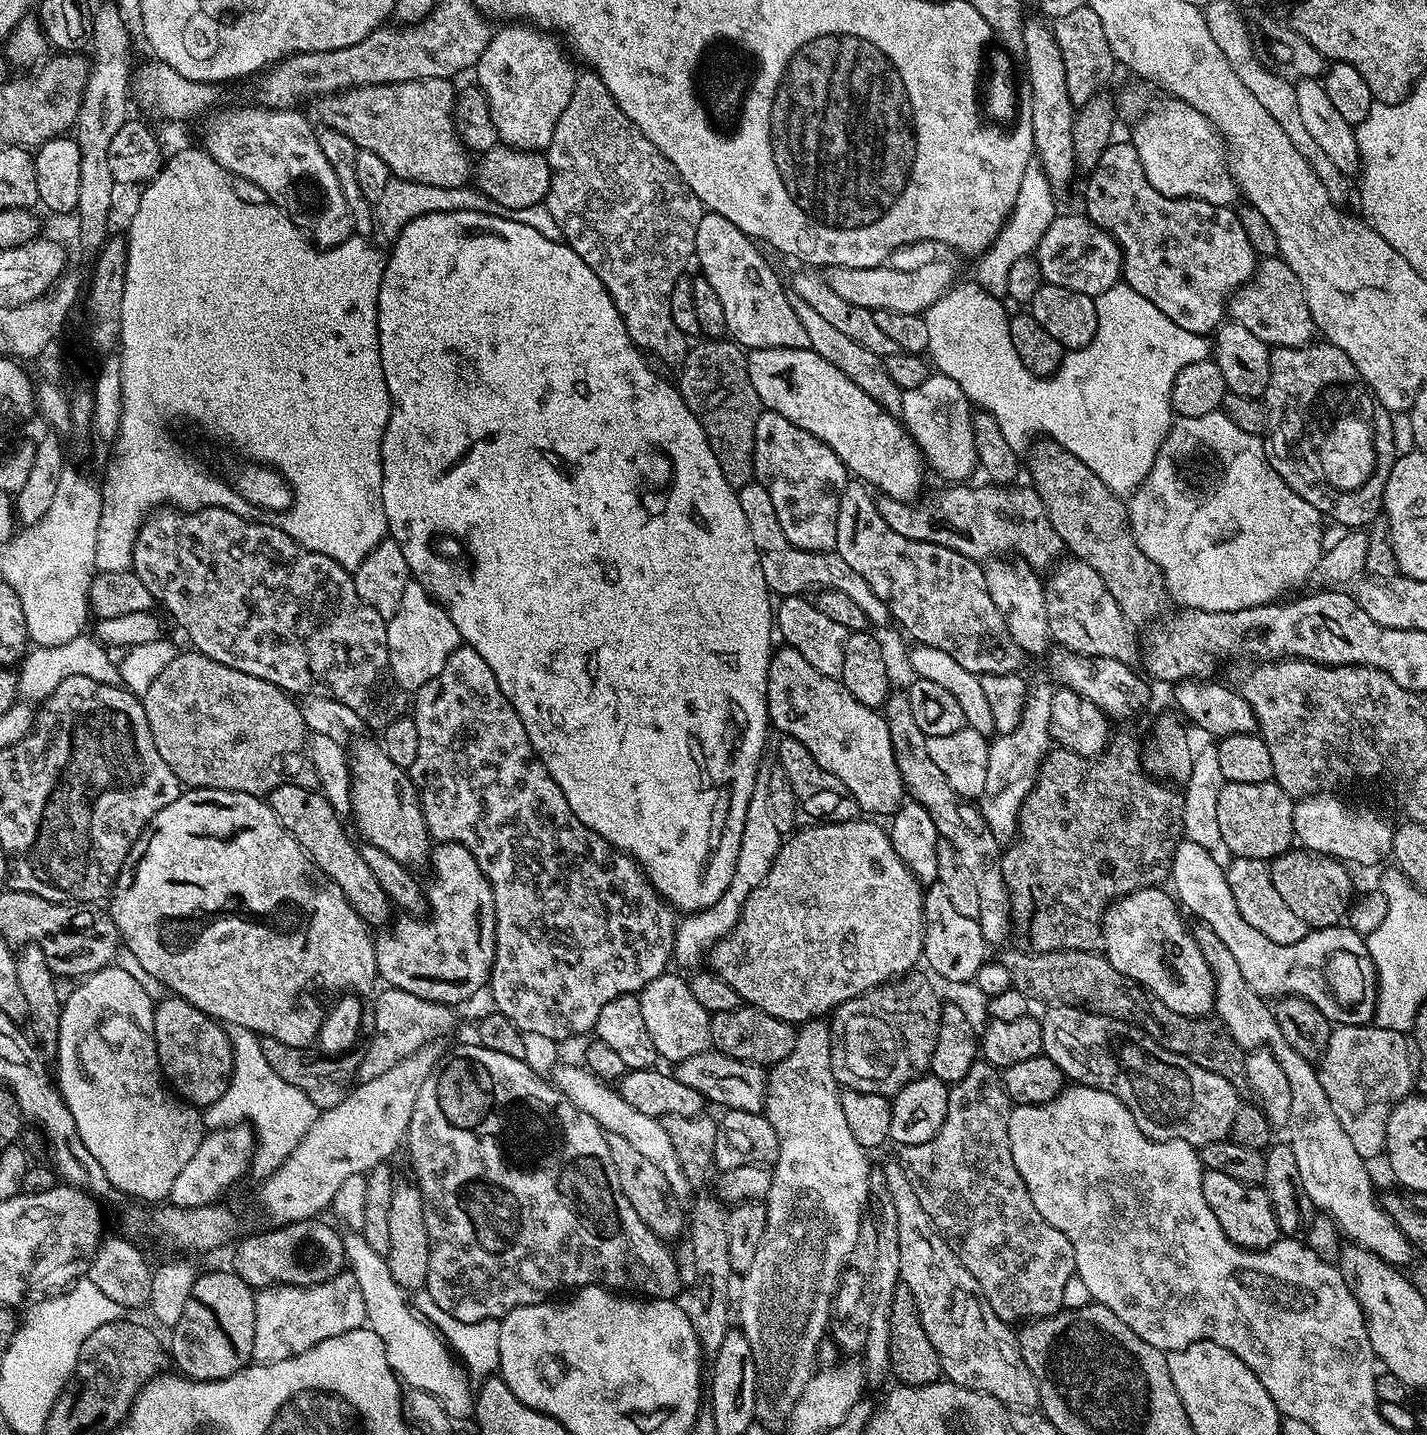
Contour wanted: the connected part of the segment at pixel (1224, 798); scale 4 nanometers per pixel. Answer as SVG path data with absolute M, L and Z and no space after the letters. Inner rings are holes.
M1270 779L1266 782L1234 782L1229 784L1227 782L1222 786L1222 794L1218 794L1218 830L1220 831L1220 843L1226 849L1229 848L1229 853L1232 856L1241 856L1242 858L1254 858L1255 860L1262 860L1271 862L1275 856L1281 856L1283 852L1289 851L1294 844L1294 833L1292 830L1292 806L1294 800L1286 794L1286 790L1282 790L1282 786L1278 786L1275 780Z

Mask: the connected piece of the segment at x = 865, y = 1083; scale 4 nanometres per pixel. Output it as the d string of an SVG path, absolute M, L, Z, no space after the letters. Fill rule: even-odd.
M913 970L848 1001L848 1013L832 1041L837 1084L891 1098L931 1069L940 1033L942 999L932 985L933 977L928 976Z

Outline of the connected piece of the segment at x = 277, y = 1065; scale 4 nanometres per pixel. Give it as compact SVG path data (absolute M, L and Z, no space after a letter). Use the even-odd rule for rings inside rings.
M267 1038L261 1039L262 1054L266 1054L266 1063L270 1070L282 1078L282 1082L290 1082L290 1086L298 1086L314 1102L318 1110L338 1106L352 1091L356 1080L356 1071L360 1065L361 1053L351 1050L343 1055L325 1055L316 1050L286 1046L286 1042L278 1042Z

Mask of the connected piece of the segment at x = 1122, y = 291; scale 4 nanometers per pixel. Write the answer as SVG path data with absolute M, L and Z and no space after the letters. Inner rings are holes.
M956 282L922 314L929 334L926 352L939 375L954 378L977 409L990 413L1012 448L1027 449L1030 444L1028 436L1053 440L1074 454L1078 462L1086 462L1086 466L1090 466L1112 492L1124 498L1135 492L1146 474L1150 474L1154 462L1160 457L1160 447L1172 429L1172 387L1174 378L1178 378L1178 370L1190 366L1190 362L1209 359L1210 340L1207 335L1182 330L1182 326L1159 312L1154 302L1142 298L1138 290L1123 282L1095 297L1095 302L1098 330L1092 341L1085 348L1071 349L1056 365L1052 375L1036 376L1022 366L1022 358L1018 358L1018 350L1014 350L1010 342L1009 313L1000 312L1001 301L986 294L986 290L974 282Z

